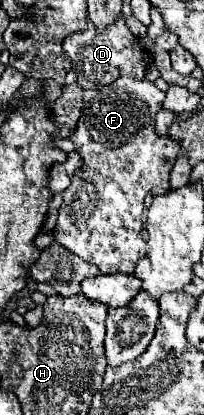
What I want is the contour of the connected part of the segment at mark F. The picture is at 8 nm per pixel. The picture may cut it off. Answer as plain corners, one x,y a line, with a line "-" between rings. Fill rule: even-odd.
120,77
114,83
84,91
84,107
76,129
68,137
82,157
82,165
72,175
72,183
62,191
64,201
58,213
56,227
50,231
54,241
68,251
96,265
102,273
134,273
136,261
146,255
146,241
142,239
142,209
144,197
154,187
170,187
170,171
180,153
180,143
170,135
156,133
156,113
162,109
164,93
148,79

